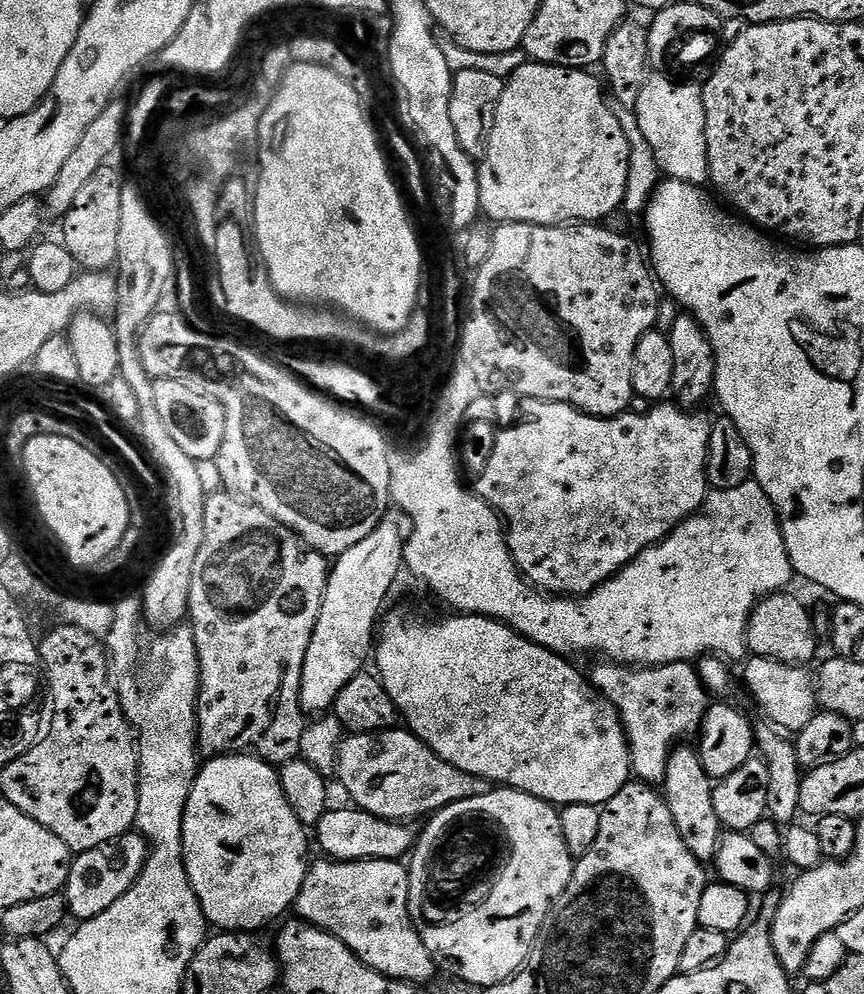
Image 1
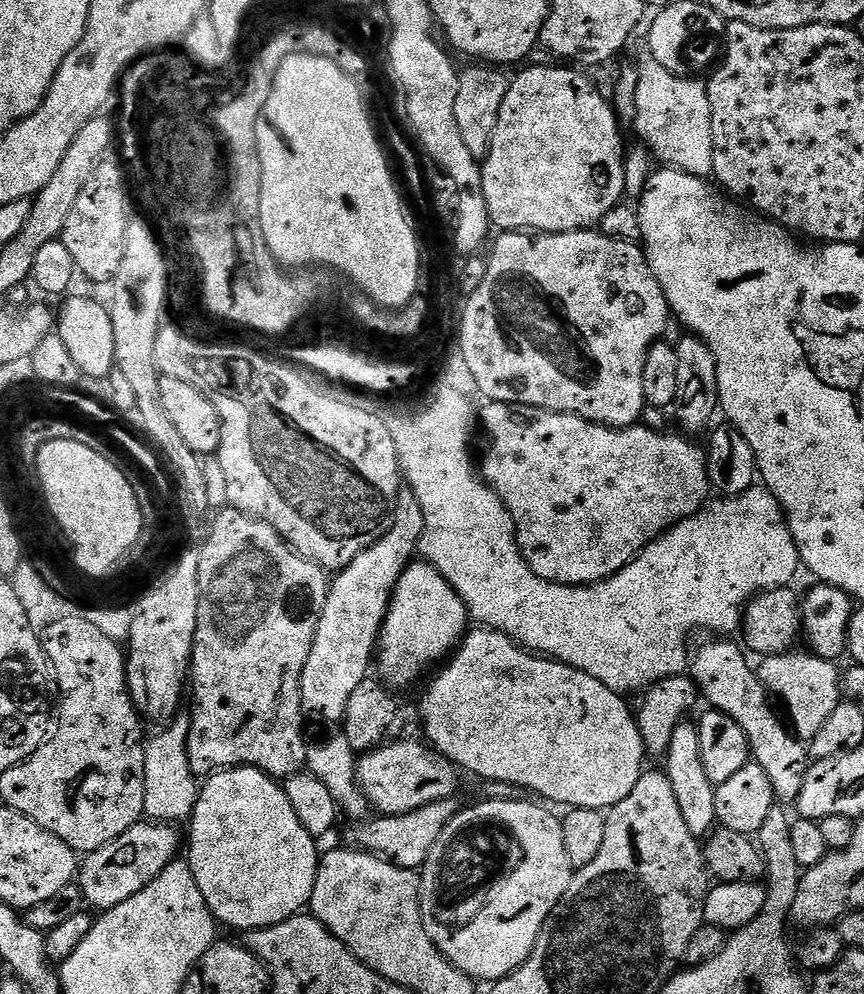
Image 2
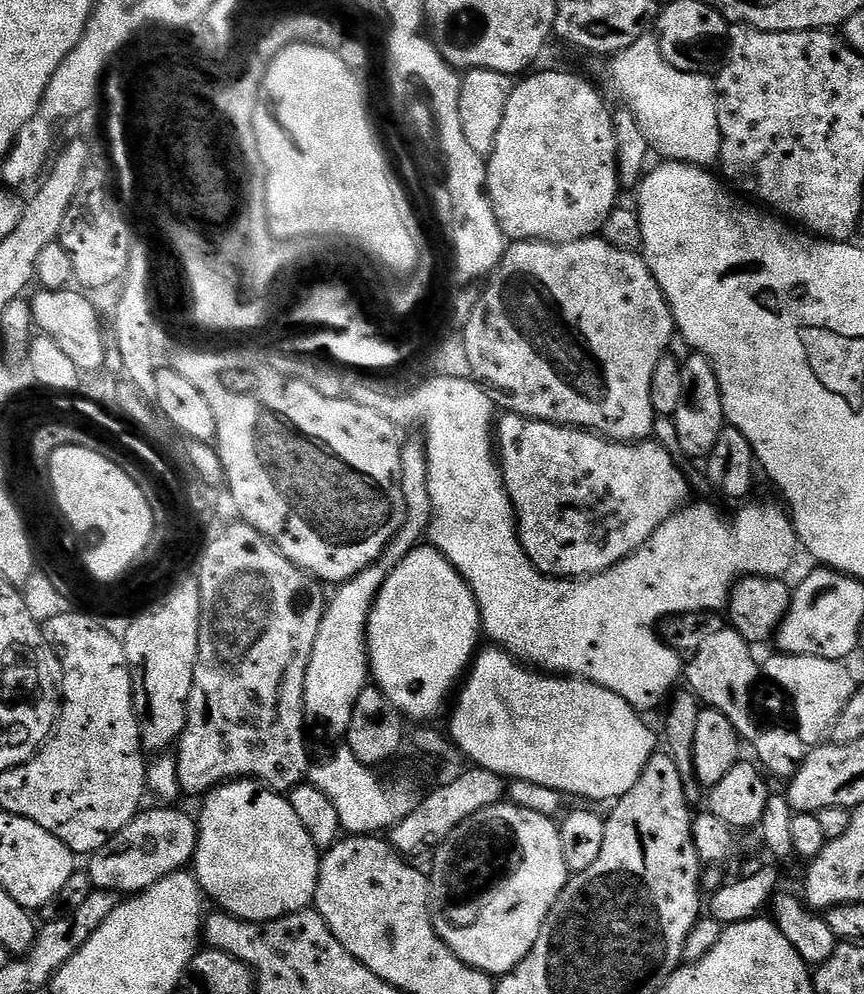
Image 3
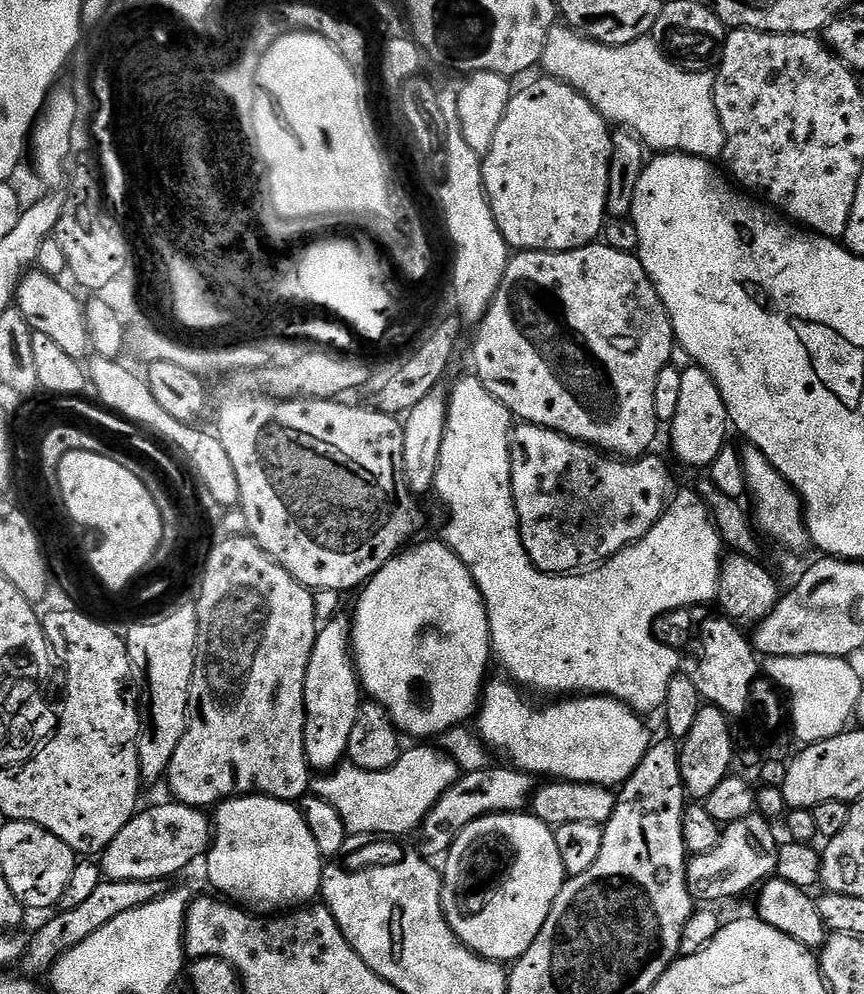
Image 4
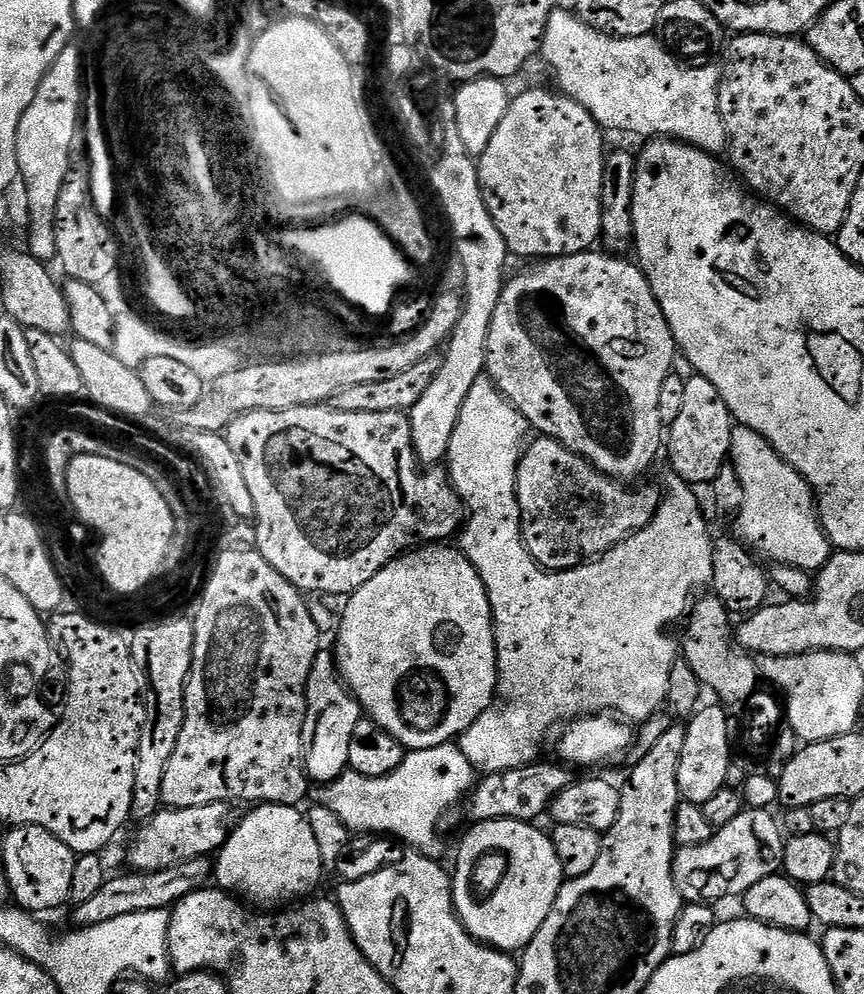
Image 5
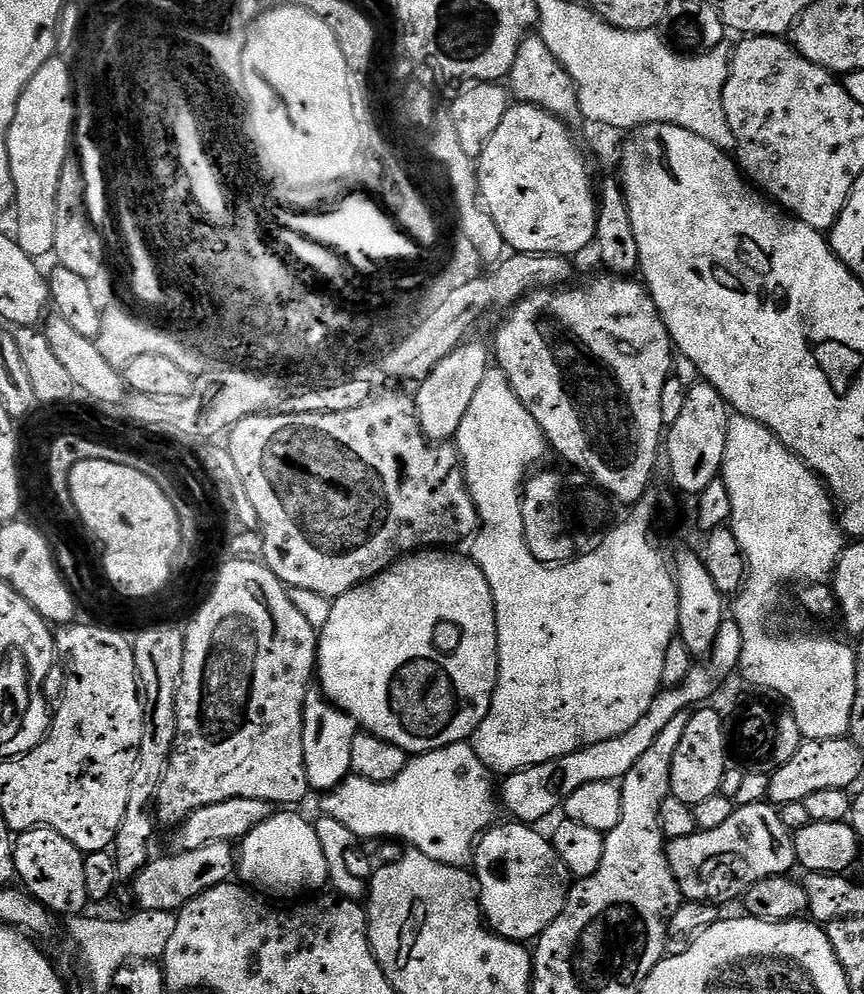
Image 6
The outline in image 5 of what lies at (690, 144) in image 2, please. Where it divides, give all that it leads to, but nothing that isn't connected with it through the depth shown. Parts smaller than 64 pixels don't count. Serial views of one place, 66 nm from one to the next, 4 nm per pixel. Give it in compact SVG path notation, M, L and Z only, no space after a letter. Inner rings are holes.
M554 10L546 22L546 34L540 52L554 75L560 79L559 91L585 108L600 124L612 132L633 132L643 138L671 138L694 144L704 152L720 154L729 147L728 131L718 110L721 65L704 62L699 66L685 66L673 56L655 35L608 36L582 22L575 11Z

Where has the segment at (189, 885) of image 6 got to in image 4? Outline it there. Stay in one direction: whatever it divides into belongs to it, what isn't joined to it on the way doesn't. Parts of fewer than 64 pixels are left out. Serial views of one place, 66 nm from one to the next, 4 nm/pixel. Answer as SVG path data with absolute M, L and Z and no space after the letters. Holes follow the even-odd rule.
M104 880L90 894L89 900L81 902L75 910L57 911L56 916L52 916L36 933L32 936L32 941L28 944L28 949L24 952L24 957L20 960L19 971L28 978L47 977L52 971L54 962L62 954L74 950L90 934L98 934L106 922L114 922L118 914L126 914L126 910L138 910L138 906L146 906L146 902L154 902L160 896L165 896L170 891L168 880L143 880L142 882L118 882L117 880Z

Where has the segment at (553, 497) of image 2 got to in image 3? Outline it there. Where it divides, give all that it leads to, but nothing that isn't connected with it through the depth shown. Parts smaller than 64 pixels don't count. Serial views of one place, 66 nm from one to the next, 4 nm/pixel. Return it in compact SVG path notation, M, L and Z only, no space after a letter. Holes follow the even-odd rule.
M513 415L510 422L504 422L502 424L497 423L494 428L494 440L498 445L498 463L500 466L500 473L504 476L504 488L508 492L508 496L512 500L512 508L516 511L516 522L518 525L518 531L520 533L520 545L526 550L526 554L530 558L530 562L534 565L539 572L543 572L546 576L554 576L557 578L587 578L589 576L596 576L599 572L606 571L610 566L614 566L618 561L625 560L634 550L638 550L644 545L647 540L652 537L654 530L658 530L658 526L662 526L662 522L666 522L673 514L680 511L681 508L685 507L689 503L688 500L688 480L684 477L682 469L676 465L676 460L663 448L660 444L655 444L655 439L649 438L641 440L639 442L633 442L631 444L622 444L619 440L607 440L604 436L597 436L595 432L590 432L582 428L570 428L562 424L551 424L545 420L531 420L529 416L518 416Z

